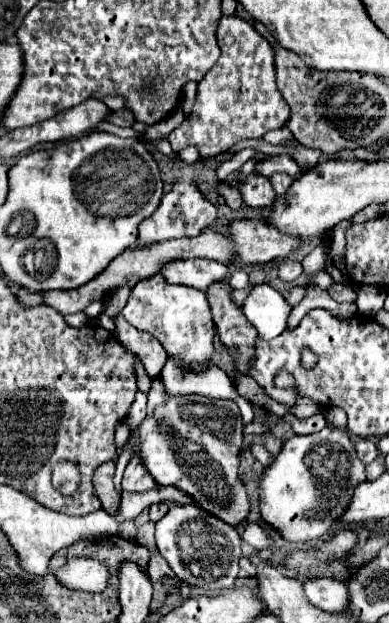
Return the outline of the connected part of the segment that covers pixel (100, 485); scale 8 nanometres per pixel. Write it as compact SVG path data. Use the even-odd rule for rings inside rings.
M106 461L104 465L100 465L94 473L92 485L94 485L94 493L100 499L102 508L110 513L114 513L114 509L120 505L120 493L114 489L114 471L116 471L116 463L114 461Z

